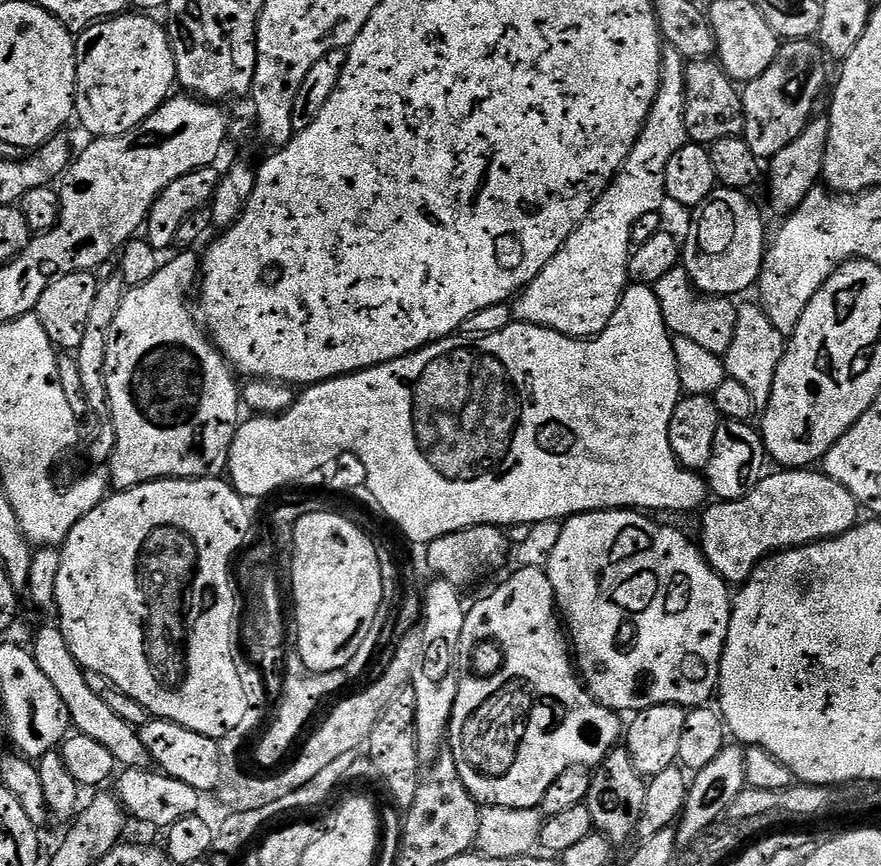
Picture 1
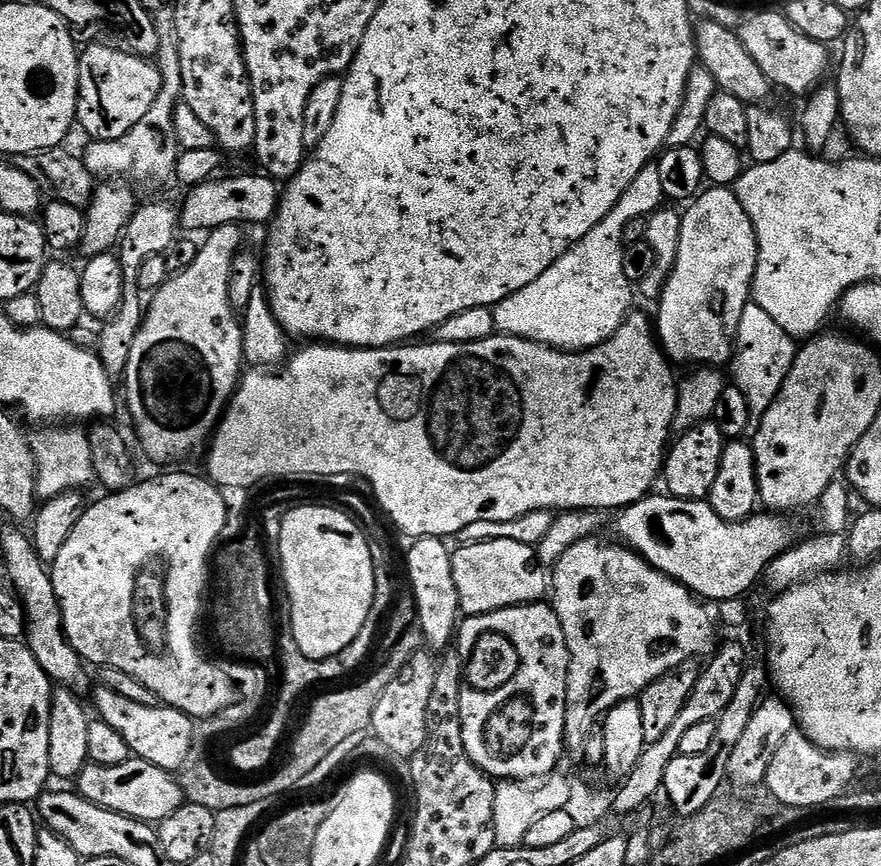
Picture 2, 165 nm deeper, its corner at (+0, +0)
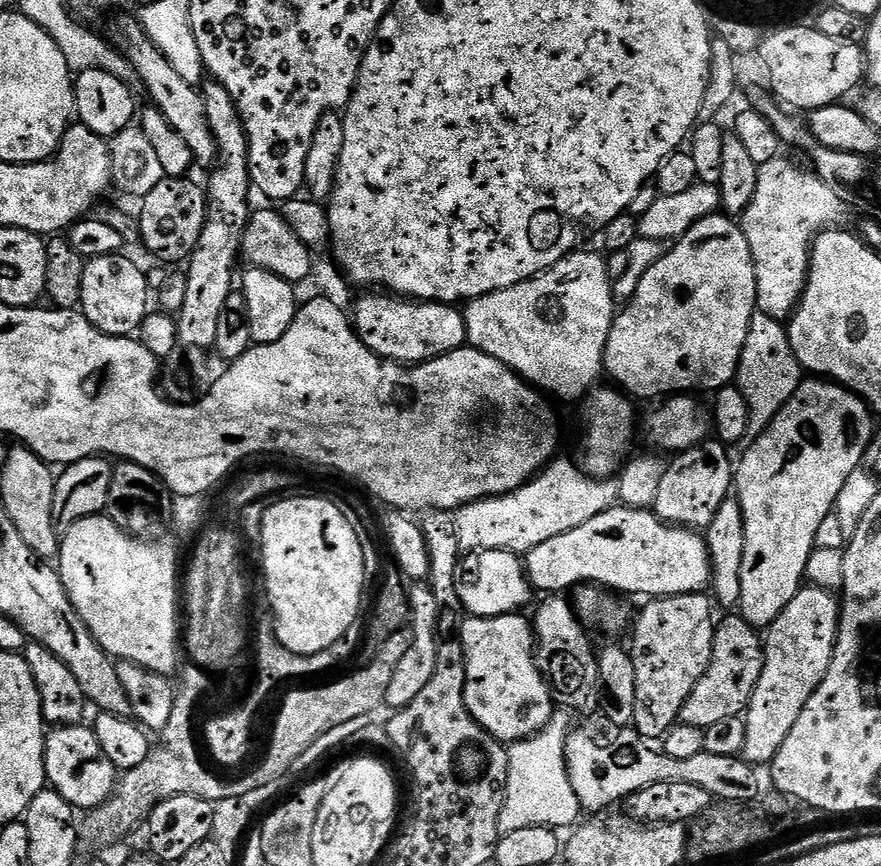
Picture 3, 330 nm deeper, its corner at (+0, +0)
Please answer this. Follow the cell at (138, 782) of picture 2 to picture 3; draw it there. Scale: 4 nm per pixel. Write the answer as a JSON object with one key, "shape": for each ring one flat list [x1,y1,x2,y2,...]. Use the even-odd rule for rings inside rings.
{"shape":[[56,726,44,742,44,769,51,791,62,794,77,810,97,808,112,795,118,783,118,769,102,754,95,731,88,726]]}

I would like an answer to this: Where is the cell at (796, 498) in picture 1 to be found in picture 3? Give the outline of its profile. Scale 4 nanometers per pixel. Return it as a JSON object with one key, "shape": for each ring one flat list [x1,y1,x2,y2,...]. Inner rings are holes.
{"shape":[[617,506,590,518,575,530,566,530,558,538,549,538,542,546,534,546,523,557,523,566,528,581,537,593,564,594,577,586,599,586,613,593,629,592,632,596,659,598,662,596,681,596,691,592,704,592,712,579,712,563,708,557,707,539,699,531,678,528,664,523,655,511,647,508,626,508]]}

